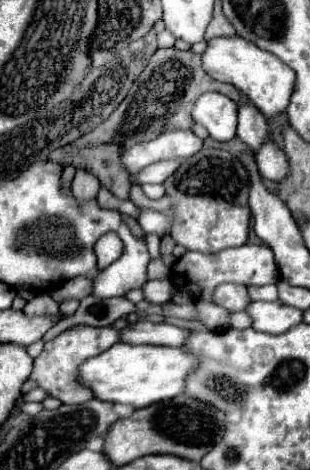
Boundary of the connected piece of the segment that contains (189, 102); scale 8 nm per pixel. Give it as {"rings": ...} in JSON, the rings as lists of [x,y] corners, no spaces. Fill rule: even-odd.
{"rings":[[[176,47],[158,49],[148,61],[146,69],[130,87],[130,93],[124,97],[120,107],[94,131],[74,141],[74,149],[62,147],[48,155],[50,161],[60,163],[62,167],[74,165],[76,169],[90,171],[102,187],[106,187],[118,199],[126,199],[130,191],[130,177],[120,163],[124,151],[130,149],[132,143],[144,143],[156,139],[168,129],[192,129],[192,107],[196,99],[208,91],[218,91],[228,95],[232,101],[240,101],[240,91],[230,83],[220,83],[212,79],[200,63],[202,55],[194,51],[180,51]],[[132,137],[132,139],[130,139]]]}

